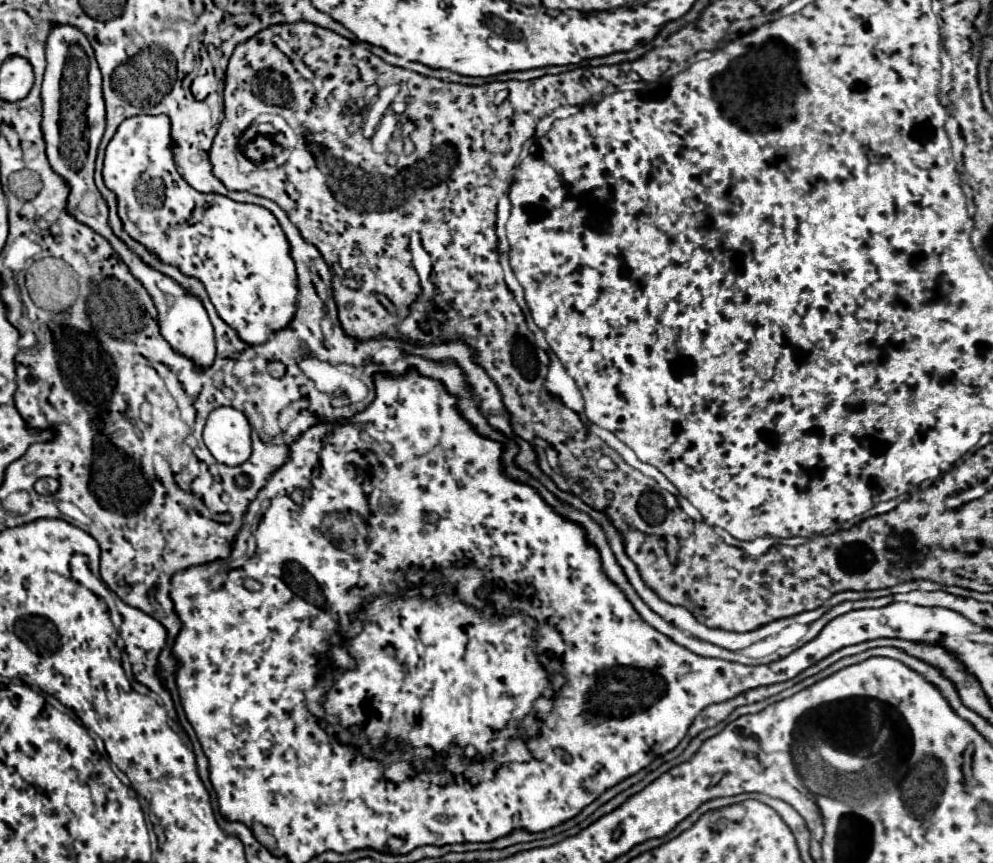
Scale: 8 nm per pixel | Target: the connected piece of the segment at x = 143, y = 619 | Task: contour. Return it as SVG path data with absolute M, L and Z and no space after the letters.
M123 610L121 616L123 616L123 624L121 624L119 636L125 642L125 652L129 654L135 680L139 684L143 684L145 688L149 688L151 692L155 692L161 700L163 698L171 698L169 692L165 690L159 674L157 674L157 658L159 658L161 650L165 648L165 640L167 640L165 626L161 626L161 622L157 622L155 618L151 618L149 614L145 614L141 610L137 610L137 612L125 612Z

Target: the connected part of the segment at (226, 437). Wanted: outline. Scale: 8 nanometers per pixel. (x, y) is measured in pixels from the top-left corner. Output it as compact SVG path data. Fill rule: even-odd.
M223 406L223 408L215 408L205 424L203 430L203 440L205 446L209 448L209 452L213 454L213 458L225 466L239 466L243 464L249 456L251 456L251 426L245 418L243 412L231 408L231 406Z

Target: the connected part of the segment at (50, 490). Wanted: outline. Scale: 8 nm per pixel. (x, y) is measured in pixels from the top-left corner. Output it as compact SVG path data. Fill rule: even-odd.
M39 478L35 482L35 490L39 494L55 494L57 488L59 488L59 482L55 478Z

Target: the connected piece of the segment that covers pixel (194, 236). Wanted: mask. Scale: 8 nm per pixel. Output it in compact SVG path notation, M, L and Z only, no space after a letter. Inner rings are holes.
M165 114L159 116L133 116L121 122L115 136L107 144L103 162L103 182L117 196L117 214L123 222L123 230L137 242L141 242L161 262L177 266L185 276L201 280L211 304L219 318L231 326L237 336L253 346L263 344L277 330L283 330L297 312L297 272L289 254L289 240L281 230L277 218L255 204L239 204L227 196L201 194L193 190L179 174L171 154L171 124ZM141 176L161 180L163 202L151 204L151 192L141 186Z

